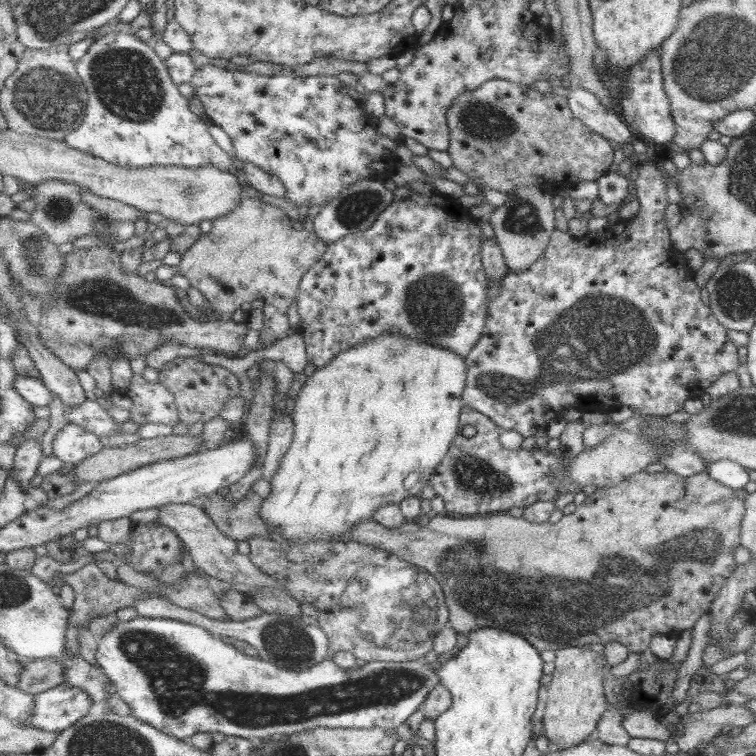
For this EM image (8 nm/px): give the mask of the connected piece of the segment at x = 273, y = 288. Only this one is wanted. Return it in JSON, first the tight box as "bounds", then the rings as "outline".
{"bounds":[179,198,330,340],"outline":[[[242,198],[240,205],[228,215],[212,221],[213,227],[181,256],[179,274],[188,280],[188,285],[198,289],[206,298],[209,307],[218,314],[233,314],[241,304],[263,300],[263,322],[273,332],[276,340],[289,337],[292,325],[288,309],[295,300],[299,301],[299,288],[311,267],[324,257],[330,243],[321,240],[315,231],[295,230],[285,210],[267,204],[260,198]]]}

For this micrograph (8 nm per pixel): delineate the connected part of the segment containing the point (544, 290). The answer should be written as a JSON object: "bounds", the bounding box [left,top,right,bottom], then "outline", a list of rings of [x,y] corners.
{"bounds":[463,162,740,438],"outline":[[[652,162],[641,163],[637,169],[637,177],[634,180],[633,184],[635,184],[635,198],[639,203],[639,210],[636,215],[627,220],[621,220],[617,224],[608,224],[603,231],[600,232],[591,232],[587,231],[584,235],[580,237],[574,237],[569,232],[561,232],[557,229],[553,229],[551,231],[546,250],[543,251],[543,254],[535,261],[534,264],[531,264],[525,270],[505,270],[505,275],[503,278],[499,279],[499,281],[486,281],[486,295],[489,297],[487,300],[487,308],[486,308],[486,322],[485,327],[483,328],[483,335],[481,336],[481,341],[479,344],[473,348],[470,355],[466,356],[467,363],[467,382],[466,388],[463,393],[463,400],[465,405],[479,410],[479,412],[483,413],[483,415],[487,418],[490,418],[495,424],[498,425],[499,428],[503,428],[503,430],[515,430],[518,432],[522,438],[527,438],[527,436],[534,436],[535,432],[538,429],[544,429],[551,420],[557,420],[557,418],[563,416],[563,411],[565,407],[572,407],[577,409],[581,414],[583,412],[599,412],[599,413],[609,413],[615,411],[617,408],[622,406],[627,406],[633,412],[633,417],[643,417],[643,416],[657,416],[657,417],[667,417],[674,412],[678,412],[682,410],[683,403],[685,400],[692,398],[693,396],[699,397],[702,393],[706,392],[706,388],[717,378],[721,376],[721,374],[725,374],[726,372],[733,372],[740,370],[740,365],[738,362],[738,357],[736,354],[736,348],[734,344],[727,338],[725,331],[726,329],[723,326],[720,326],[719,322],[715,320],[715,318],[711,315],[711,312],[703,302],[700,300],[700,289],[694,284],[693,281],[693,273],[686,267],[683,254],[675,250],[673,246],[671,246],[671,241],[668,237],[668,227],[666,226],[667,222],[665,221],[665,217],[663,216],[663,212],[665,212],[665,206],[667,206],[667,199],[665,195],[665,185],[666,183],[663,181],[665,174],[661,171],[659,164],[653,164]]]}

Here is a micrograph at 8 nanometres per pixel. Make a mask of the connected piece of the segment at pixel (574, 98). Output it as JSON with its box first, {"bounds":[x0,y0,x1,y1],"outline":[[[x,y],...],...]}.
{"bounds":[566,87,631,147],"outline":[[[580,87],[569,89],[566,103],[577,120],[612,144],[622,147],[626,143],[630,143],[631,131],[628,126],[619,120],[611,108],[599,104],[594,94],[586,92]]]}

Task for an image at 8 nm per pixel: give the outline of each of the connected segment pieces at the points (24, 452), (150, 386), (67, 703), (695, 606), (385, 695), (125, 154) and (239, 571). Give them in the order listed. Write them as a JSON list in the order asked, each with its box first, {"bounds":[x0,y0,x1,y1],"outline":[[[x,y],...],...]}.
[{"bounds":[9,438,43,492],"outline":[[[40,438],[26,439],[16,448],[13,468],[9,470],[9,476],[15,477],[22,484],[25,492],[31,486],[33,476],[43,472],[41,458],[43,458],[43,446]]]},{"bounds":[120,373,180,427],"outline":[[[134,373],[130,387],[120,392],[132,401],[130,420],[143,424],[167,424],[171,427],[180,423],[175,395],[161,382],[149,382],[143,375]]]},{"bounds":[21,681,93,732],"outline":[[[65,681],[57,688],[36,694],[36,708],[21,726],[61,732],[87,716],[93,703],[88,692]]]},{"bounds":[339,470,746,653],"outline":[[[643,470],[636,472],[635,474],[631,474],[631,476],[627,476],[625,479],[621,479],[621,482],[618,482],[615,486],[611,487],[601,487],[596,489],[593,493],[587,495],[585,500],[583,500],[583,504],[579,504],[576,506],[574,511],[568,515],[563,515],[559,521],[556,523],[550,524],[547,521],[545,523],[532,523],[531,521],[525,520],[522,516],[521,517],[513,517],[508,515],[507,512],[501,512],[498,514],[487,514],[485,516],[452,516],[448,518],[446,514],[440,513],[433,518],[427,518],[427,516],[419,517],[417,520],[408,520],[402,526],[398,526],[397,528],[387,528],[386,525],[381,524],[379,521],[375,521],[374,519],[371,520],[362,520],[355,528],[352,528],[350,532],[345,532],[343,535],[339,536],[339,540],[343,541],[357,541],[363,544],[368,544],[373,546],[373,548],[379,548],[383,551],[396,555],[400,559],[407,560],[408,563],[416,564],[421,568],[426,568],[433,576],[438,577],[438,581],[442,584],[443,590],[446,595],[446,604],[449,606],[450,609],[450,626],[455,629],[458,633],[463,633],[465,636],[468,636],[474,630],[479,630],[480,628],[485,627],[494,627],[494,628],[501,628],[506,630],[507,632],[515,632],[519,637],[525,637],[527,641],[531,645],[534,645],[536,649],[542,650],[557,650],[559,648],[565,648],[567,646],[581,646],[581,645],[588,645],[591,643],[599,643],[604,645],[605,643],[609,643],[611,641],[615,643],[622,644],[625,648],[627,648],[628,652],[636,652],[639,653],[642,650],[645,650],[649,646],[649,640],[651,640],[651,636],[653,634],[649,634],[649,632],[656,632],[660,634],[667,634],[667,632],[671,632],[671,630],[687,630],[688,628],[692,628],[693,624],[699,620],[699,616],[706,612],[709,609],[710,602],[716,597],[716,593],[721,588],[721,585],[724,583],[726,578],[733,572],[733,569],[736,567],[736,562],[733,559],[733,554],[735,550],[740,546],[739,542],[739,525],[742,514],[744,512],[744,496],[746,495],[746,491],[743,488],[729,488],[727,486],[723,486],[720,482],[713,480],[709,475],[703,473],[691,475],[691,476],[679,476],[673,472],[669,472],[664,470],[663,472],[654,472],[653,474],[647,474]]]},{"bounds":[97,615,441,740],"outline":[[[138,615],[135,619],[129,621],[119,621],[110,631],[107,631],[98,643],[97,660],[105,674],[110,678],[113,684],[113,690],[121,695],[125,702],[132,706],[133,715],[138,719],[146,721],[147,724],[158,728],[160,731],[173,735],[175,738],[189,740],[194,734],[199,732],[222,732],[224,735],[241,736],[249,739],[269,739],[271,736],[283,734],[297,734],[304,730],[313,730],[318,726],[327,728],[386,728],[397,729],[406,722],[410,716],[417,712],[422,704],[426,702],[430,692],[441,684],[441,679],[436,673],[437,670],[431,668],[429,663],[423,659],[416,661],[373,661],[366,663],[362,667],[344,669],[330,658],[312,666],[310,669],[302,671],[289,670],[285,667],[279,667],[278,664],[267,662],[258,656],[248,656],[239,652],[234,645],[226,644],[220,639],[220,636],[214,635],[202,626],[173,620],[172,618],[151,618]]]},{"bounds":[66,32,235,171],"outline":[[[111,32],[95,38],[88,53],[76,61],[76,65],[90,95],[90,102],[79,128],[66,136],[67,144],[113,164],[131,168],[159,165],[185,168],[215,166],[224,171],[235,171],[232,156],[213,140],[209,134],[209,125],[201,120],[201,116],[189,110],[189,99],[179,92],[166,62],[157,56],[151,42],[140,40],[131,33]]]},{"bounds":[157,503,281,594],"outline":[[[177,503],[157,509],[160,510],[159,522],[170,526],[182,537],[193,564],[208,576],[231,583],[235,590],[247,592],[247,594],[253,594],[258,588],[264,586],[278,588],[281,585],[278,580],[255,566],[249,555],[241,554],[235,539],[223,534],[212,516],[203,507]]]}]

